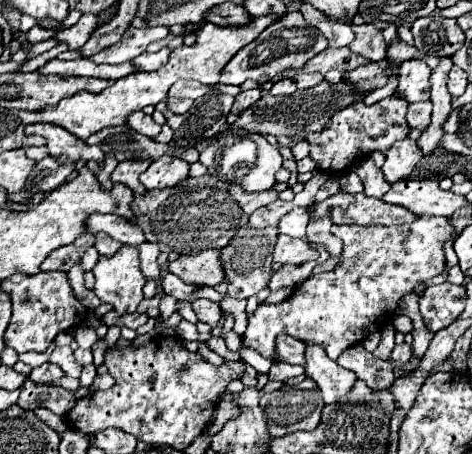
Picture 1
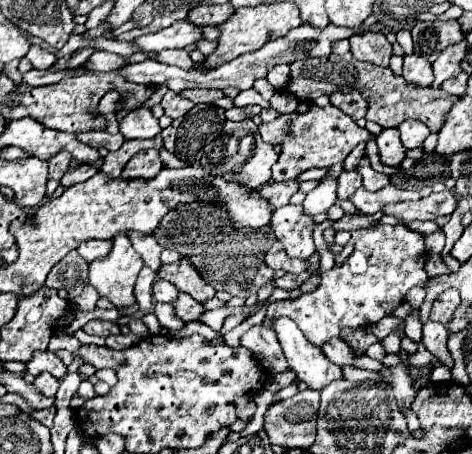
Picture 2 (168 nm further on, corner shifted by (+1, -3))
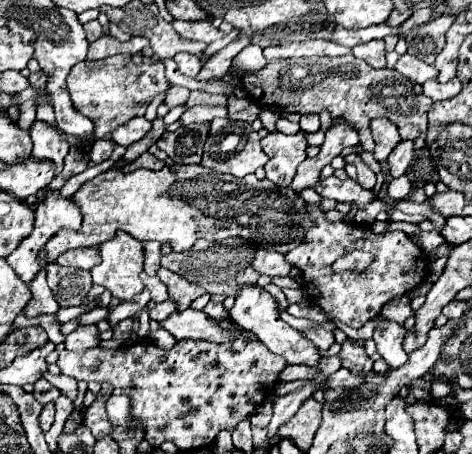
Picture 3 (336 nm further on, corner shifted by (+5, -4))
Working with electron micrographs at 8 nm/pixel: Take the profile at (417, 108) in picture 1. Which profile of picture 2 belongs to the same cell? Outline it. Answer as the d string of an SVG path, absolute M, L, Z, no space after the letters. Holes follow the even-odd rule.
M407 118L405 122L401 122L399 132L401 132L401 142L407 150L423 146L423 140L431 134L429 128L423 122L417 122L415 118Z

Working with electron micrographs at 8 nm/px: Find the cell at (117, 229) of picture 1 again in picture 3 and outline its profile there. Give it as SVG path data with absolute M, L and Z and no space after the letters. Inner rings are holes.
M147 241L143 243L145 247L145 273L155 275L159 269L159 257L161 257L161 243L157 241Z

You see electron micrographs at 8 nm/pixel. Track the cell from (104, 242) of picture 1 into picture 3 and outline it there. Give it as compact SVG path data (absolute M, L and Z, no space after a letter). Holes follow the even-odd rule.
M73 249L73 251L65 251L63 255L59 255L55 259L57 265L67 265L67 267L77 267L77 269L85 269L91 271L97 263L99 263L99 253L97 249Z

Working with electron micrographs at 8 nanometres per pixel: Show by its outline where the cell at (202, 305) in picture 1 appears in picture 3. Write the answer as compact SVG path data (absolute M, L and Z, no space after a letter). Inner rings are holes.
M167 299L167 301L163 301L163 303L157 303L157 305L149 311L149 317L155 319L155 321L163 321L163 319L167 319L173 311L177 311L177 305L175 305L171 299Z

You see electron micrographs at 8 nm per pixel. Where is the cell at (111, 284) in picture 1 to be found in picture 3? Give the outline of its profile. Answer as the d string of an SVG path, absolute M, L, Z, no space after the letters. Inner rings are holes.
M127 233L99 245L101 263L91 269L93 283L103 285L113 297L127 301L145 289L139 279L143 271L143 243Z

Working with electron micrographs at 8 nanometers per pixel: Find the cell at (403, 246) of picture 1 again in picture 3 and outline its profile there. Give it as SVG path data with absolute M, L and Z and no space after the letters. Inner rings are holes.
M311 205L309 211L313 213L317 227L311 227L305 233L305 243L295 247L285 255L285 259L301 269L303 283L307 291L311 291L313 301L321 307L321 311L329 313L331 317L347 323L353 329L363 327L367 321L373 321L383 305L393 297L401 297L423 283L427 277L427 259L419 245L415 245L403 231L389 231L389 233L373 233L359 227L355 221L335 221L331 223L319 211L317 205ZM353 249L363 249L375 255L375 263L365 273L343 271L335 273L331 269L333 261Z

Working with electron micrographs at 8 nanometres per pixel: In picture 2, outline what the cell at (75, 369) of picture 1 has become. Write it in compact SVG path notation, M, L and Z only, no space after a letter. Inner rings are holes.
M37 352L33 354L33 358L27 362L27 372L37 376L41 372L49 372L55 378L63 378L67 374L67 366L63 364L63 360L53 354L53 352Z

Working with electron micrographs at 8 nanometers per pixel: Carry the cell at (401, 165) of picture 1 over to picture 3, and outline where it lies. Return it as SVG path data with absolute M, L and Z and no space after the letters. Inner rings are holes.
M373 119L371 121L371 133L375 139L375 151L373 157L383 163L389 153L395 149L395 145L401 141L397 127L389 119Z

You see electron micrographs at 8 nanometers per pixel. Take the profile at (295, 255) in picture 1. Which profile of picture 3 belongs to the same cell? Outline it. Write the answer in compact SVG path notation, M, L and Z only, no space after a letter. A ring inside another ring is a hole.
M257 251L253 257L253 267L269 277L277 277L277 275L285 277L291 271L291 265L283 259L281 253L275 251Z

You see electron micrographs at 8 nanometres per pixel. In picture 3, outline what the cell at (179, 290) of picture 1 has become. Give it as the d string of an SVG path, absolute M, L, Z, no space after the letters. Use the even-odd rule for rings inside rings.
M141 273L141 281L143 281L143 285L149 289L149 293L151 293L151 299L155 301L155 303L161 303L161 301L165 301L169 295L167 295L167 287L161 283L161 279L157 279L157 277L147 277L145 273Z

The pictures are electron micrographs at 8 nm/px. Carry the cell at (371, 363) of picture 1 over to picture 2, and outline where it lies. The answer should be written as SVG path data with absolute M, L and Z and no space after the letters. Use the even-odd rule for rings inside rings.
M333 338L333 340L329 340L325 346L323 346L323 352L325 352L325 356L333 362L333 364L337 364L337 366L353 366L355 364L355 360L357 360L357 354L355 354L355 350L345 342L345 340L341 340L341 338Z

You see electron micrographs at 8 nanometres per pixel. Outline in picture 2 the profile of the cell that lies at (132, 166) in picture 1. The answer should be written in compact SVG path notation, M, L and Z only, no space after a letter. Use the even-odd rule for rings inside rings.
M151 148L151 150L143 150L139 154L135 154L123 168L121 178L125 180L149 180L155 178L159 174L159 170L163 168L161 158L159 158L159 150Z

